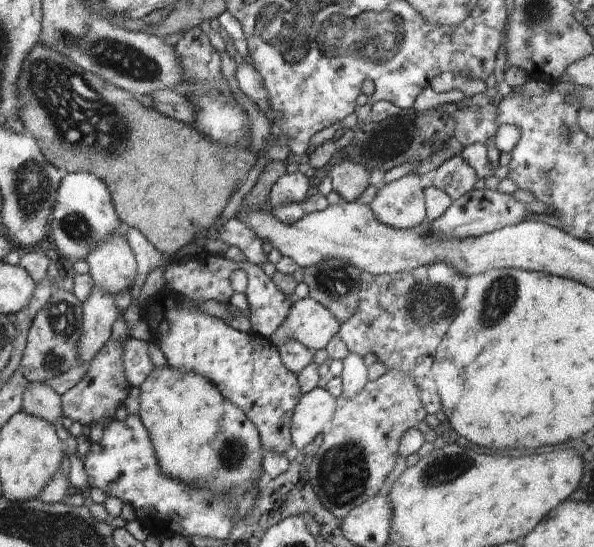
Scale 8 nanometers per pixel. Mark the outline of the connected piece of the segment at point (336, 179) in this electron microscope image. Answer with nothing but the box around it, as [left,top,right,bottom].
[331,159,370,203]

